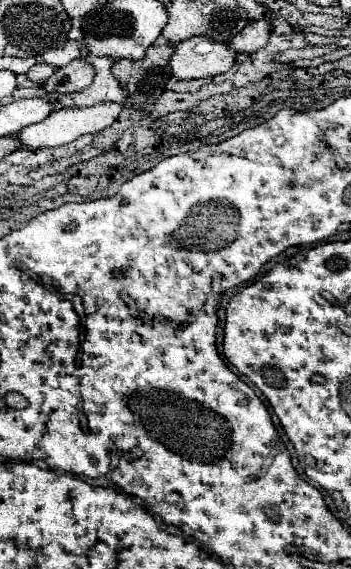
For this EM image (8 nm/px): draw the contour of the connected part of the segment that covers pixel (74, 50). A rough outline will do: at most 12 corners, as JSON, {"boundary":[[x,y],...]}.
{"boundary":[[76,41],[48,49],[42,59],[54,67],[64,67],[80,57]]}

